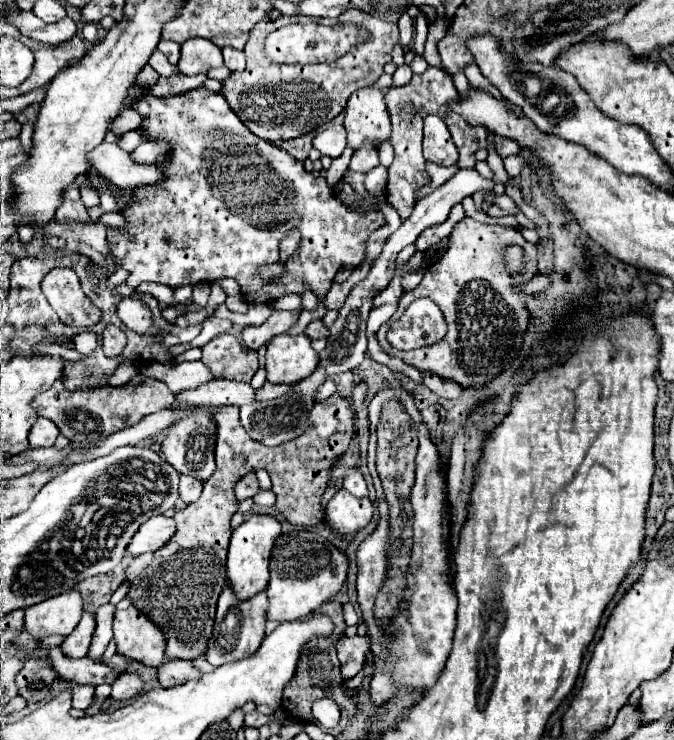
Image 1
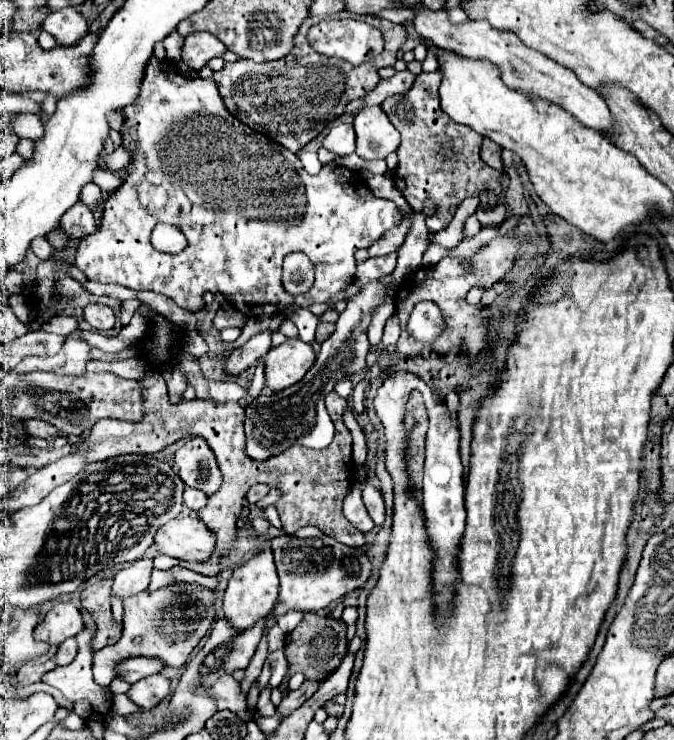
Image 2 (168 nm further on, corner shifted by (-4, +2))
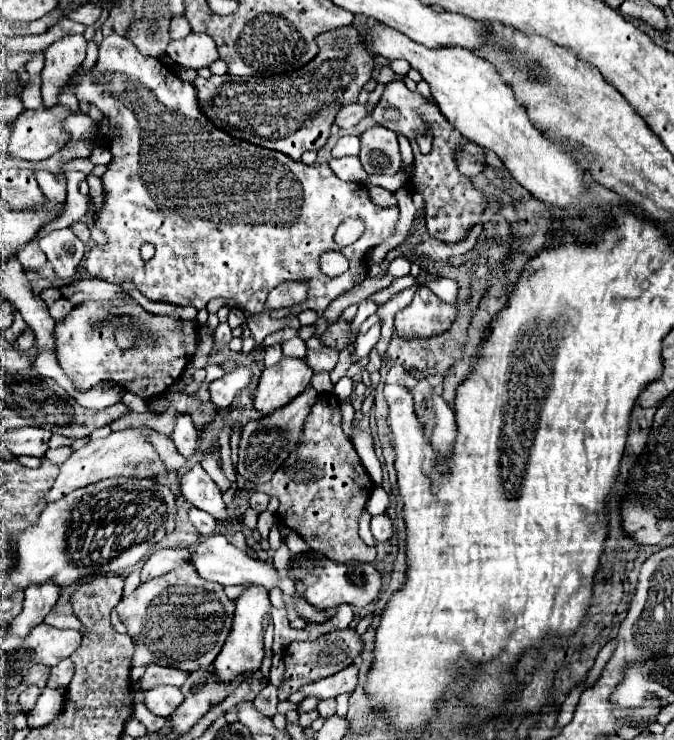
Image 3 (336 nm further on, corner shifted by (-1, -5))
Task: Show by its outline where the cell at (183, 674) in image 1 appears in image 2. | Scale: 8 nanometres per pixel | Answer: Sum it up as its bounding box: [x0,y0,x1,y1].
[208,676,254,722]

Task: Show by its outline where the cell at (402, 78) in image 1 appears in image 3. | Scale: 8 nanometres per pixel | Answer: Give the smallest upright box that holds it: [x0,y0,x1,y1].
[335,103,373,129]

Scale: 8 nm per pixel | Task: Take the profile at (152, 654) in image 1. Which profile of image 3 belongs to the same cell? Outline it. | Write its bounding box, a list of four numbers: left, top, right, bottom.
[115,563,233,673]

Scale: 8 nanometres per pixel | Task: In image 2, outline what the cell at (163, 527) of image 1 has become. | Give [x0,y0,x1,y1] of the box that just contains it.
[154,516,216,562]

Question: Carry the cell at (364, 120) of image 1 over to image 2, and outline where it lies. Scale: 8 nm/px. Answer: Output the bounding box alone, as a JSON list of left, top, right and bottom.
[354,106,400,160]

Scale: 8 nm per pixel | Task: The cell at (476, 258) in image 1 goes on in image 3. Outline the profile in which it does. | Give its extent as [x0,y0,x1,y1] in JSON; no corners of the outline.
[395,285,459,339]

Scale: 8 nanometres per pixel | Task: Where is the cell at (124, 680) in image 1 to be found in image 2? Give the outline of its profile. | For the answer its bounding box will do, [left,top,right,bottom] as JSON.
[128,674,172,708]

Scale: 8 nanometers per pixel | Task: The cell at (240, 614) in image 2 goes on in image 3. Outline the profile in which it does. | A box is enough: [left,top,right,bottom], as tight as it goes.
[213,585,271,681]

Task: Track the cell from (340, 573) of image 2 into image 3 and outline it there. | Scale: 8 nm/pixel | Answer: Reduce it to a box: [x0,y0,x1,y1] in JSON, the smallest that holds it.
[287,551,381,609]

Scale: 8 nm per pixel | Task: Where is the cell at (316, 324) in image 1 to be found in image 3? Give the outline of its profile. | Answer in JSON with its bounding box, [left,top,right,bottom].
[319,319,357,351]

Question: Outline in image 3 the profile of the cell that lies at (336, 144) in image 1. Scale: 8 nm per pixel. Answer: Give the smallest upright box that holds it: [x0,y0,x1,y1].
[333,133,359,157]

